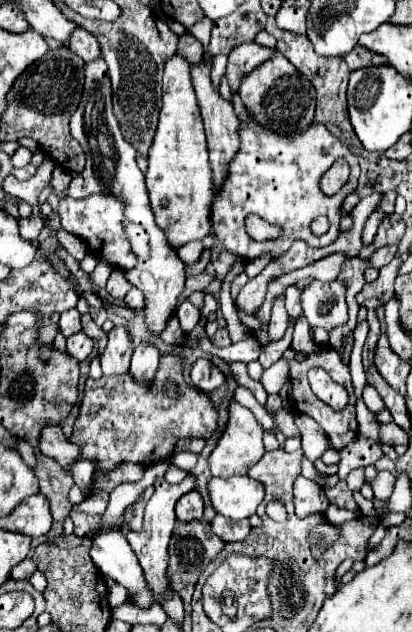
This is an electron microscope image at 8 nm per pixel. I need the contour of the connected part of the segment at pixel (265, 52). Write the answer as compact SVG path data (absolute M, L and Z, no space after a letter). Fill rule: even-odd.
M242 43L240 47L234 47L228 55L228 71L226 77L230 81L230 89L238 91L238 83L244 75L248 75L254 67L264 63L274 55L272 49L260 47L256 43Z

